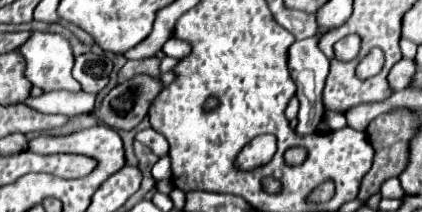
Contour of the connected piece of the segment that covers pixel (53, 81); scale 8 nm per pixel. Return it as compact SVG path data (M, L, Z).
M36 31L22 47L18 47L18 51L26 65L24 75L32 85L42 91L80 91L80 85L70 75L74 55L68 39Z

